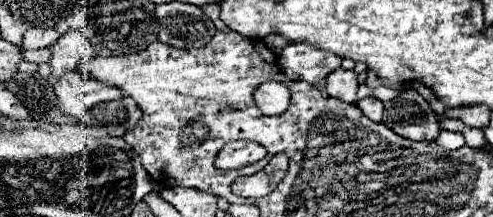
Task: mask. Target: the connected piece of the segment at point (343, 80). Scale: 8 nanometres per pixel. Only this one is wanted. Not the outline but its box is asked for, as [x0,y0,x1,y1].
[327,70,359,104]

